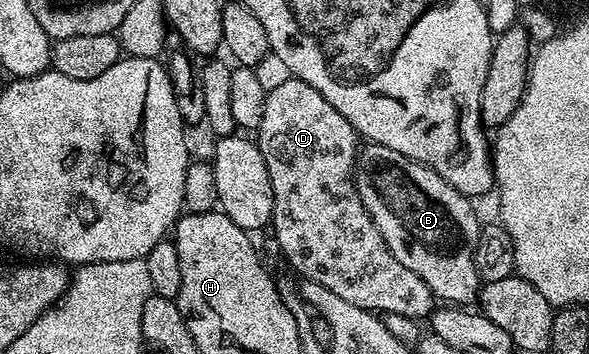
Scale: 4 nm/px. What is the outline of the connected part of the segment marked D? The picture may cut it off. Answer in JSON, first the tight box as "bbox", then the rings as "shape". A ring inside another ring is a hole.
{"bbox":[256,76,436,319],"shape":[[[290,76],[288,83],[276,87],[276,91],[266,94],[264,119],[260,119],[256,130],[256,144],[260,155],[264,155],[264,163],[268,167],[268,179],[272,179],[272,199],[274,200],[272,230],[274,229],[274,237],[278,240],[279,251],[286,256],[291,267],[295,269],[293,272],[300,273],[299,276],[305,280],[320,283],[320,287],[328,287],[328,291],[340,295],[340,299],[345,299],[348,303],[356,303],[356,307],[361,309],[369,309],[379,315],[395,313],[396,315],[408,315],[415,319],[429,318],[436,308],[434,293],[428,287],[428,283],[424,283],[424,279],[420,279],[420,275],[408,271],[408,267],[404,267],[404,263],[400,263],[400,259],[396,259],[396,255],[392,255],[388,243],[384,243],[384,235],[380,235],[376,223],[368,215],[368,211],[354,186],[354,158],[358,156],[360,138],[355,133],[352,123],[348,123],[348,119],[344,119],[344,115],[340,115],[340,111],[336,111],[336,107],[332,107],[332,103],[328,103],[328,99],[324,99],[324,95],[320,95],[320,91],[316,91],[316,87],[308,87],[308,83],[304,83],[299,77]]]}

